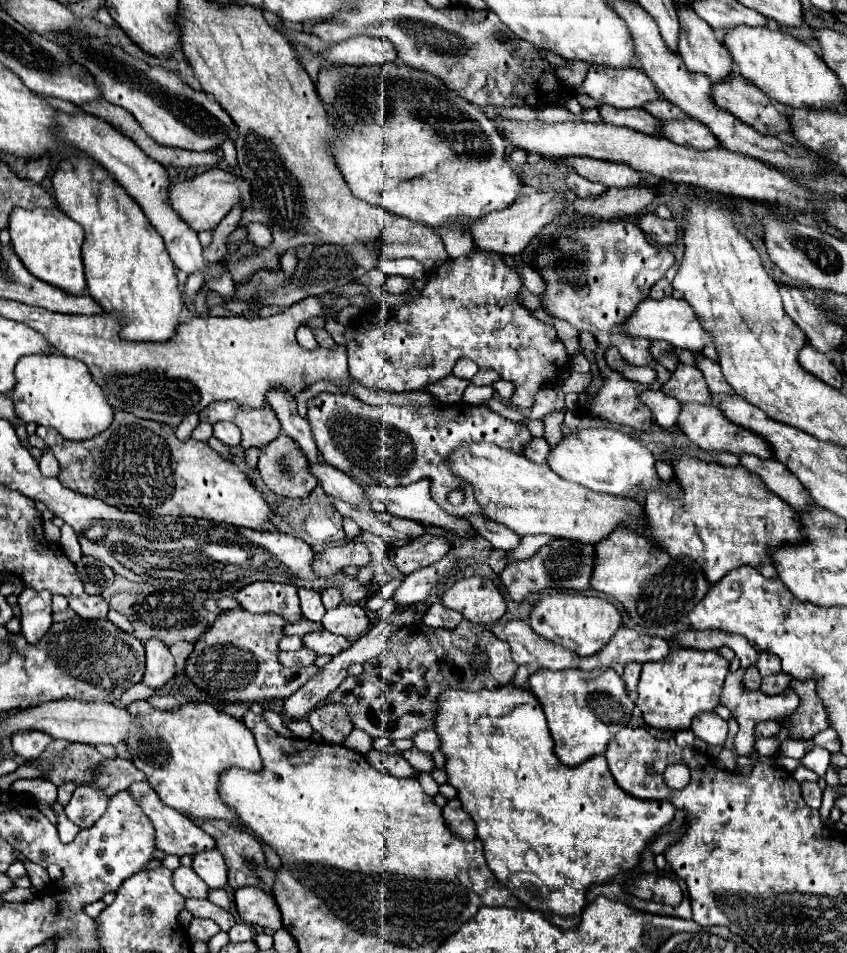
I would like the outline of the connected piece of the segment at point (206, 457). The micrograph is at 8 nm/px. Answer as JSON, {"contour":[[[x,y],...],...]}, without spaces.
{"contour":[[[114,411],[112,425],[88,441],[64,441],[52,427],[38,427],[36,435],[52,447],[60,463],[58,479],[64,487],[104,499],[114,507],[122,507],[122,511],[136,511],[148,517],[204,517],[258,531],[272,519],[270,505],[234,463],[224,461],[208,443],[180,441],[174,429],[164,423]]]}

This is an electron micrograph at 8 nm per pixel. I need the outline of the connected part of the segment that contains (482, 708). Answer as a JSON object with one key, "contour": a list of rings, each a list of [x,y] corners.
{"contour":[[[512,683],[500,685],[496,689],[482,689],[482,691],[464,691],[464,689],[446,687],[444,693],[438,697],[436,715],[434,715],[434,731],[440,737],[440,751],[446,755],[444,769],[448,773],[448,783],[456,789],[458,799],[462,801],[462,809],[476,823],[476,837],[484,845],[484,855],[486,855],[490,871],[528,909],[542,911],[546,915],[546,919],[550,923],[558,925],[560,929],[572,929],[580,923],[580,915],[582,915],[582,909],[586,903],[586,889],[592,883],[604,883],[604,881],[612,879],[618,871],[636,867],[640,863],[640,853],[642,853],[644,845],[648,843],[648,839],[674,819],[676,807],[670,801],[644,801],[644,799],[630,797],[626,791],[622,791],[616,785],[616,781],[612,779],[612,773],[608,771],[604,755],[594,755],[592,759],[588,759],[584,765],[578,765],[578,767],[564,767],[564,763],[560,763],[560,759],[554,755],[554,745],[552,745],[550,731],[546,727],[544,711],[542,711],[540,703],[536,701],[536,695],[526,687],[516,687]]]}

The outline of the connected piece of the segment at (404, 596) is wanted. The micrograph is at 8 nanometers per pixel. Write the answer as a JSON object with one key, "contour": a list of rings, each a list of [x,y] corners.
{"contour":[[[446,555],[440,563],[434,563],[432,567],[424,567],[420,571],[414,571],[408,575],[402,585],[394,593],[394,603],[396,605],[412,605],[416,601],[424,601],[432,589],[444,575],[448,575],[454,567],[454,557]]]}

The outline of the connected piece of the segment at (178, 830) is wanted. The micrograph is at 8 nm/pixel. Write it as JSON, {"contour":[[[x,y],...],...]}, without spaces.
{"contour":[[[142,781],[142,783],[132,783],[128,787],[130,795],[136,799],[136,803],[140,805],[142,813],[152,821],[154,825],[154,833],[156,833],[156,849],[164,851],[164,853],[170,853],[170,855],[196,855],[200,851],[206,851],[206,849],[212,849],[214,843],[212,843],[212,837],[206,835],[202,829],[198,829],[188,817],[184,817],[182,813],[178,813],[176,809],[164,805],[160,801],[160,797],[156,795],[156,791],[152,791],[152,787]]]}

